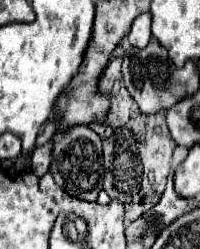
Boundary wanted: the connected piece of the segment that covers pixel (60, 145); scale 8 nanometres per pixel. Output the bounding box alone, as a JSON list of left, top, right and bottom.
[49,125,105,201]

